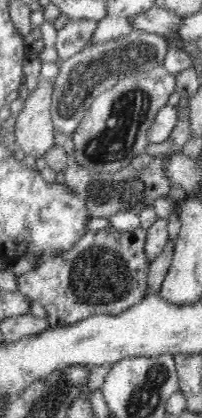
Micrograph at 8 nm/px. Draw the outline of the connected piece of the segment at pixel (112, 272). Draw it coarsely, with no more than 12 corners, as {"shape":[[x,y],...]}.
{"shape":[[147,230],[88,231],[18,278],[49,327],[148,294]]}

